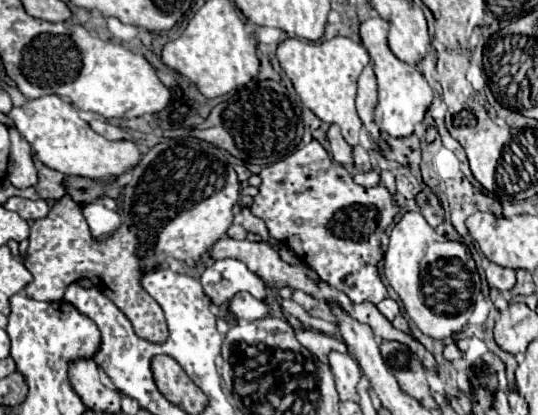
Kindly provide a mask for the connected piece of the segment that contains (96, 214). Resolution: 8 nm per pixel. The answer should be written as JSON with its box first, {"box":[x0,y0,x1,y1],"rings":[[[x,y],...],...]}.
{"box":[83,202,121,240],"rings":[[[93,202],[83,206],[83,216],[91,228],[95,240],[107,240],[115,234],[121,224],[121,216],[113,210],[107,210],[101,202]]]}

